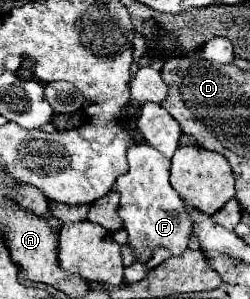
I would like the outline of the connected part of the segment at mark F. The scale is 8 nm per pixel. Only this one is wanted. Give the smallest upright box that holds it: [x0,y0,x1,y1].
[115,143,193,257]

